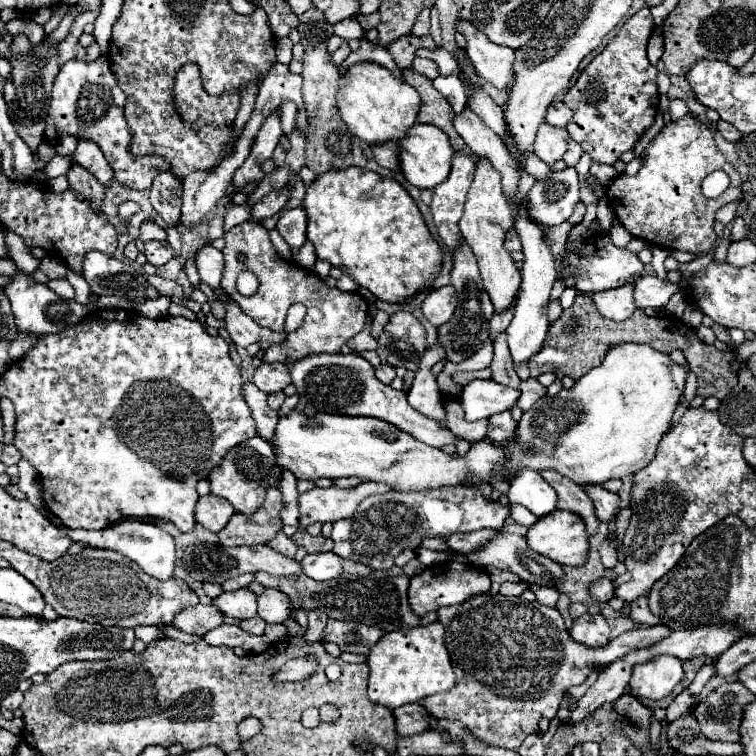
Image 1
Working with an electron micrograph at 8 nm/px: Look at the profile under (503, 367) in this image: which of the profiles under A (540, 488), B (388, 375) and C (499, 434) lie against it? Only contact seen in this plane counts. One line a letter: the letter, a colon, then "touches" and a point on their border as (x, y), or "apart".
A: apart
B: apart
C: apart

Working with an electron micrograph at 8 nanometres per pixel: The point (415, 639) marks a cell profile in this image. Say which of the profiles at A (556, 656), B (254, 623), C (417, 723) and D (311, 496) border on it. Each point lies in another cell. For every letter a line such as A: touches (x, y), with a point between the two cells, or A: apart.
A: touches (450, 662)
B: apart
C: touches (406, 704)
D: apart

